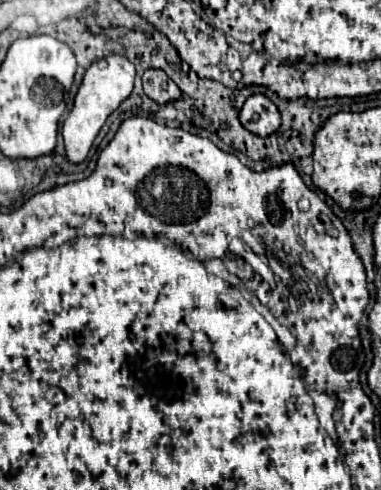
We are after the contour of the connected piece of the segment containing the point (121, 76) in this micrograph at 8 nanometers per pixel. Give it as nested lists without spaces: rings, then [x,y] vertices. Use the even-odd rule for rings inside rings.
[[[118,54],[102,58],[86,70],[84,80],[78,88],[78,94],[74,98],[74,108],[68,114],[68,118],[64,120],[64,128],[62,128],[66,154],[72,162],[78,164],[78,162],[86,160],[86,156],[92,148],[92,142],[98,136],[100,128],[104,126],[106,118],[120,106],[120,102],[124,102],[132,94],[134,76],[136,76],[134,64],[126,56],[118,56]]]

